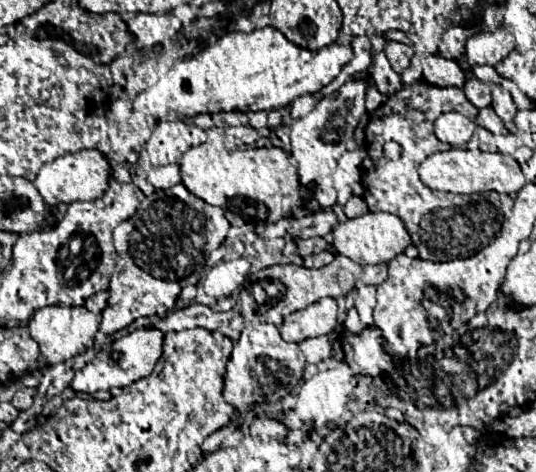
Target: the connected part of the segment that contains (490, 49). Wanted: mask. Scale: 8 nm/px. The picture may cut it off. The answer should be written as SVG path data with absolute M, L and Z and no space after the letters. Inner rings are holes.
M503 25L495 31L477 31L465 43L465 57L469 65L497 65L515 47L515 37Z

